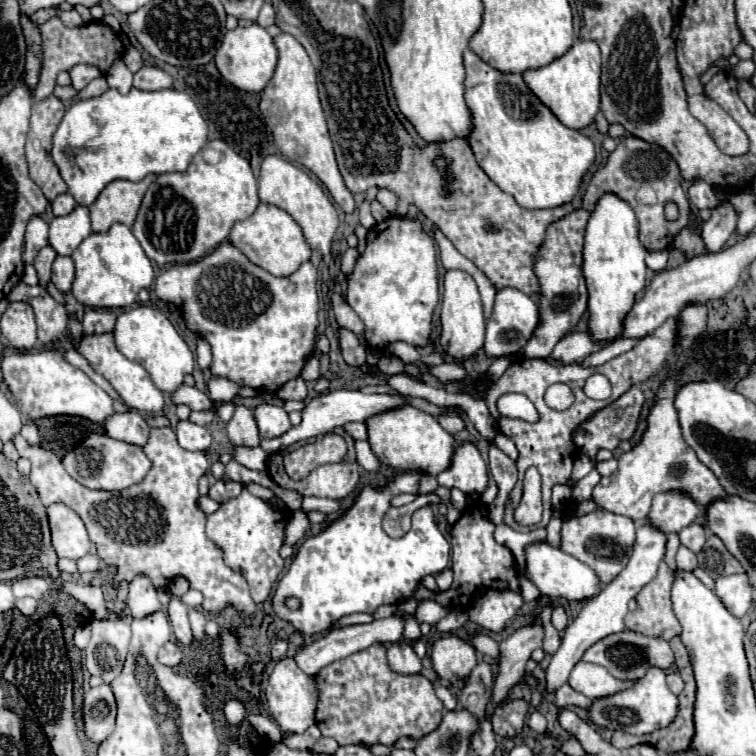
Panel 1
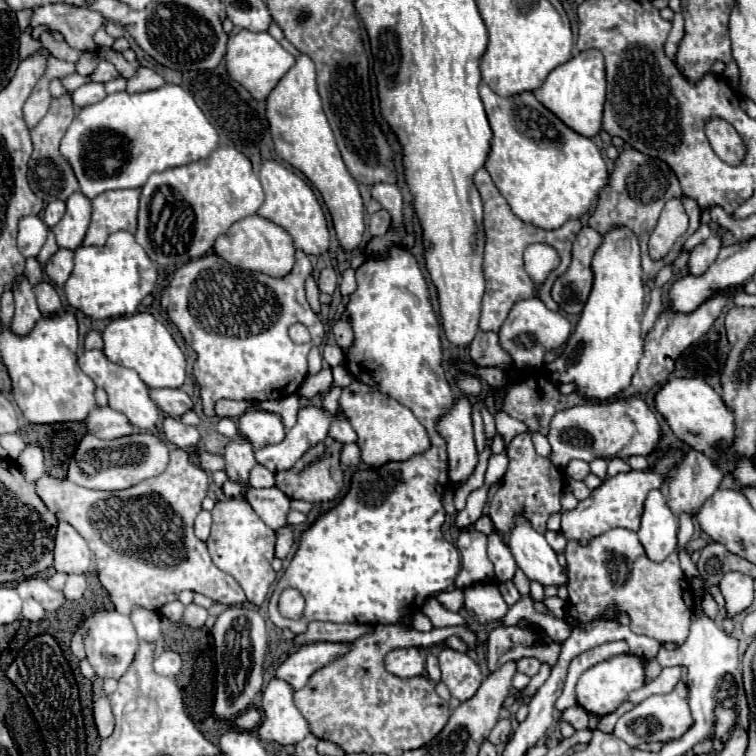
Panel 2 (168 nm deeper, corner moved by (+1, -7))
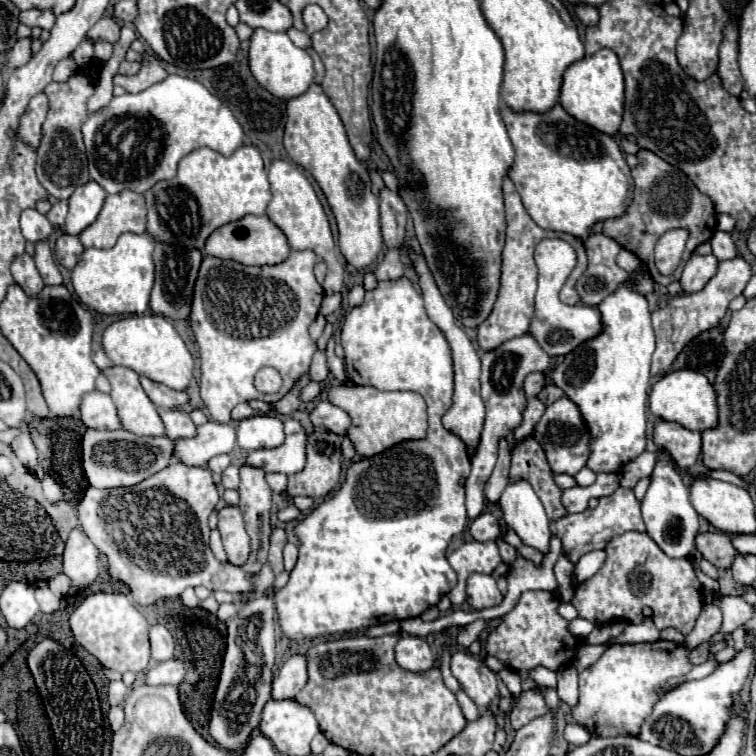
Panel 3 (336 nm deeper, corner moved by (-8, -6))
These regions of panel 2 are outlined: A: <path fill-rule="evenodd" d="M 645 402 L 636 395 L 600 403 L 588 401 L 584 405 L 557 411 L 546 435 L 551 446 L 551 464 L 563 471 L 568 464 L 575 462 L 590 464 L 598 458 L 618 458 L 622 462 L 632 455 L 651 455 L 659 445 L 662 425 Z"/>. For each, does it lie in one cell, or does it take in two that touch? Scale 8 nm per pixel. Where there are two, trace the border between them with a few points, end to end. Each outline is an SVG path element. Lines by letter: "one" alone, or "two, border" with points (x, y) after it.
A: one

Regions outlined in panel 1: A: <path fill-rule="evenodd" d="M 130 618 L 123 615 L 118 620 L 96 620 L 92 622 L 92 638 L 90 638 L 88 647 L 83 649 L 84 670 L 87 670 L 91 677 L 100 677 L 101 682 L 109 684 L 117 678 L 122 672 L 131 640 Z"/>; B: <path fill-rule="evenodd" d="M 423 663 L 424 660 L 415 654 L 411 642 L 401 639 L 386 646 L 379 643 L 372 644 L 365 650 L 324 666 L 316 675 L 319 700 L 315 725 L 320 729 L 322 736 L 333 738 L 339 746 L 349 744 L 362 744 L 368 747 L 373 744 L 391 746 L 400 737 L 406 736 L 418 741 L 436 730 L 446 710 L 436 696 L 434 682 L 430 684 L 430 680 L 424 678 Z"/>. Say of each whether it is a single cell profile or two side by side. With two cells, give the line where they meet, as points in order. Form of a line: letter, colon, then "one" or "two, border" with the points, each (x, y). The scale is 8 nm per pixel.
A: one
B: two, border (386, 646), (386, 660), (394, 671), (402, 674), (422, 672)

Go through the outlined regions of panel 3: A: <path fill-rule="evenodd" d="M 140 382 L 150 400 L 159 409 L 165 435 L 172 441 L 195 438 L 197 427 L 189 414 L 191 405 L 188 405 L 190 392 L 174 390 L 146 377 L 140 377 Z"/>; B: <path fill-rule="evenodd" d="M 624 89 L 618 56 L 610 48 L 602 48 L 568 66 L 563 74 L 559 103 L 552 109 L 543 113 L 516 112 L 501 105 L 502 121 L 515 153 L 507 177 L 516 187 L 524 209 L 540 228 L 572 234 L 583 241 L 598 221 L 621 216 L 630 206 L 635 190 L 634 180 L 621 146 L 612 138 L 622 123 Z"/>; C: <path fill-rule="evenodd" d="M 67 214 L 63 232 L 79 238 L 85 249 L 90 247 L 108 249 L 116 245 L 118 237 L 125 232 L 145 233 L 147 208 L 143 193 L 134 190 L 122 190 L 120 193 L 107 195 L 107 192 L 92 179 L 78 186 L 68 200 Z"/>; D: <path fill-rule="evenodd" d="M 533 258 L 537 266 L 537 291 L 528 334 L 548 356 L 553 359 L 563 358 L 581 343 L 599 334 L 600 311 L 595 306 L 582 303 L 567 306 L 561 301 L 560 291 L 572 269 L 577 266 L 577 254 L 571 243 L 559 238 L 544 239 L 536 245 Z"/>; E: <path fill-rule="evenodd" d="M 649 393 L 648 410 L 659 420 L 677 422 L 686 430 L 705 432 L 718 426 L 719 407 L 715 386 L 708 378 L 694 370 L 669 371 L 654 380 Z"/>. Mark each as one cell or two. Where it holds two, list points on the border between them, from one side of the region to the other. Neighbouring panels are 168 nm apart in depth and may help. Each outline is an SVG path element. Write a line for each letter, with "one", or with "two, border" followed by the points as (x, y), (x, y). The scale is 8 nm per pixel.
A: two, border (159, 409), (186, 408), (188, 410)
B: two, border (558, 103), (578, 120), (611, 137)
C: two, border (106, 194), (93, 222), (76, 236)
D: one
E: one

